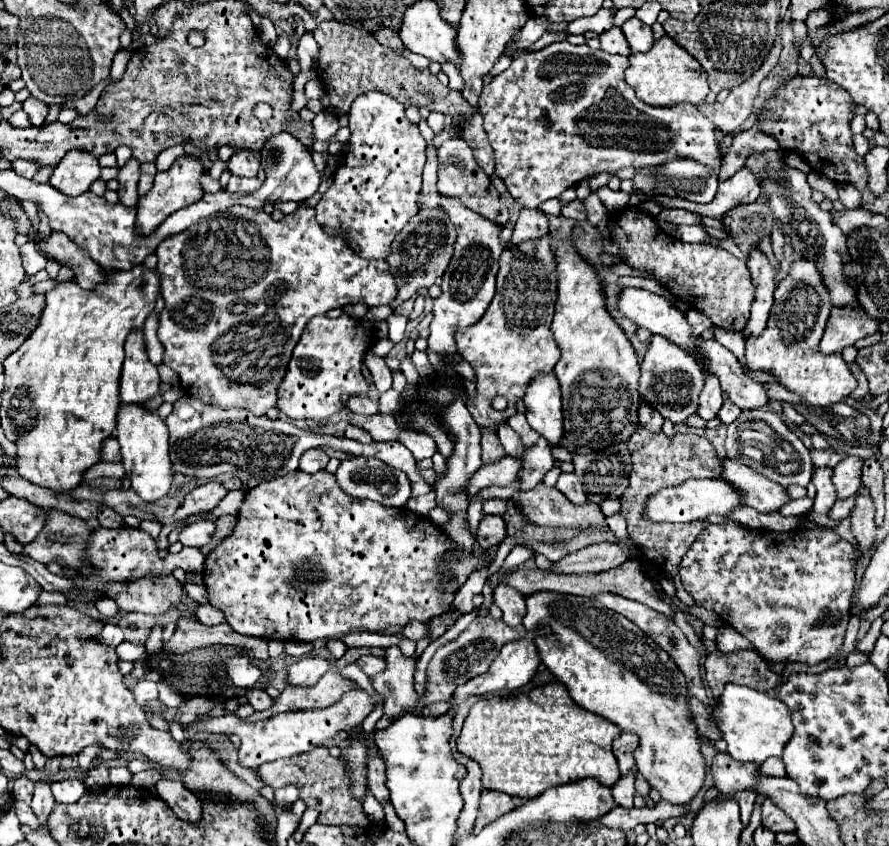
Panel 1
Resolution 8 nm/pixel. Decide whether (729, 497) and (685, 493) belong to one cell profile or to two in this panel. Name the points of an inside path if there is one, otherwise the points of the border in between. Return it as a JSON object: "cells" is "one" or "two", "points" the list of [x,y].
{"cells":"one","points":[[707,496]]}

